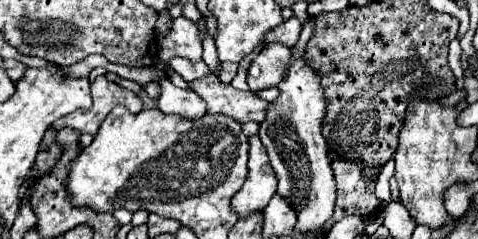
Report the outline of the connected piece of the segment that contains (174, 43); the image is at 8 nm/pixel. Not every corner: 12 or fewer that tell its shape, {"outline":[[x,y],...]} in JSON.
{"outline":[[177,18],[159,42],[161,60],[201,60],[197,26]]}

